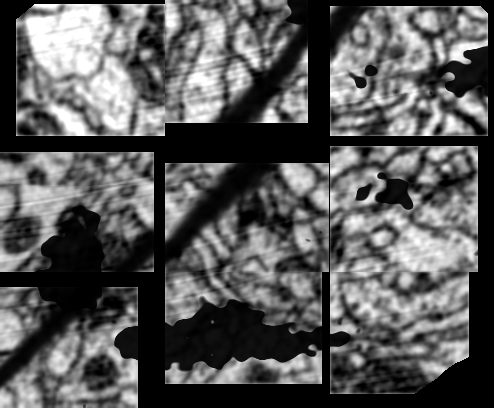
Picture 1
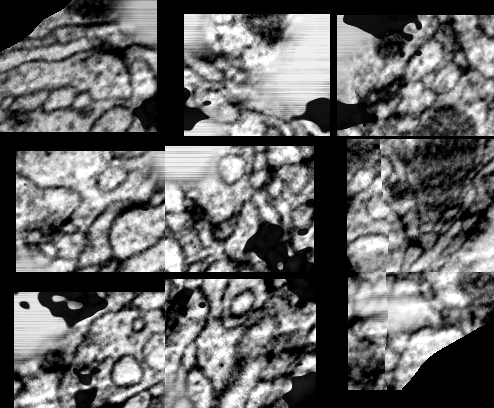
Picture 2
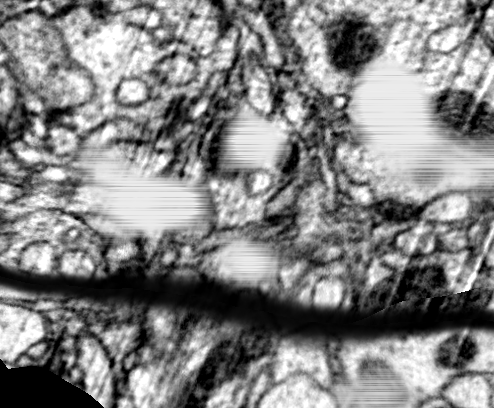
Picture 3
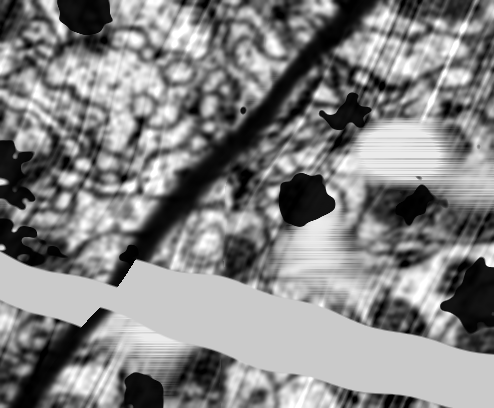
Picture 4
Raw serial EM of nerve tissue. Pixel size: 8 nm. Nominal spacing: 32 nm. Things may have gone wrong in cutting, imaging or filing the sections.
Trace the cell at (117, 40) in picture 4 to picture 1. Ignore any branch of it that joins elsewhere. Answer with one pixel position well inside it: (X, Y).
(405, 280)

